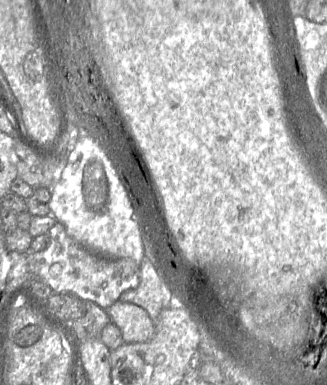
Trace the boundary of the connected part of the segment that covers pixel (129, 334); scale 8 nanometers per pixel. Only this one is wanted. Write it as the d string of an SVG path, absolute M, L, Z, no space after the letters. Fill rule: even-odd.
M117 300L106 309L121 331L124 343L147 342L155 334L155 324L140 306Z

